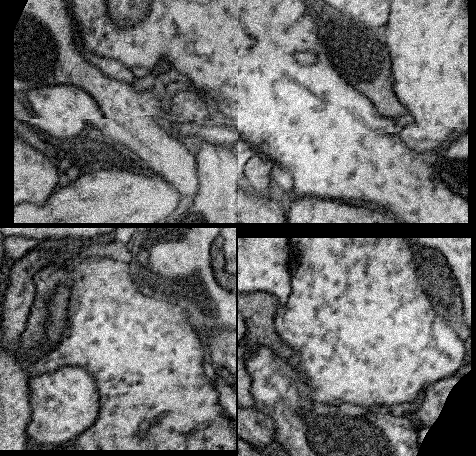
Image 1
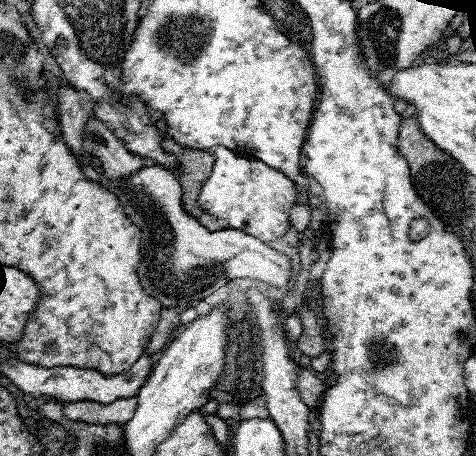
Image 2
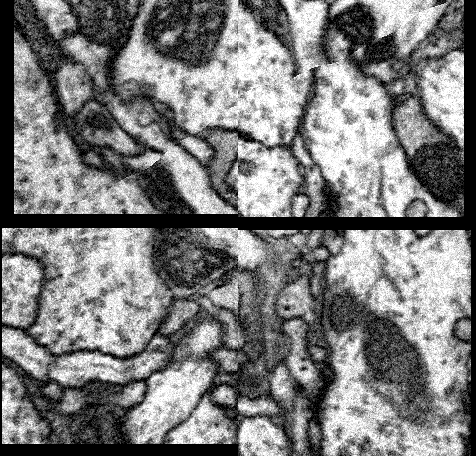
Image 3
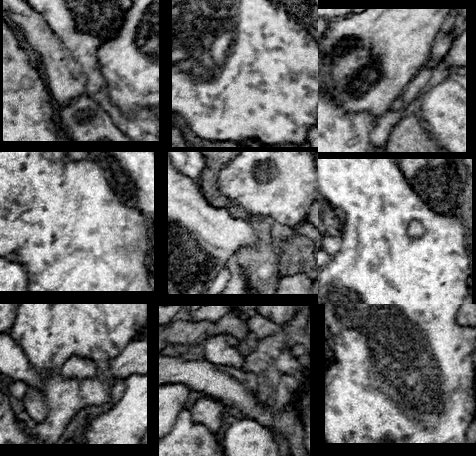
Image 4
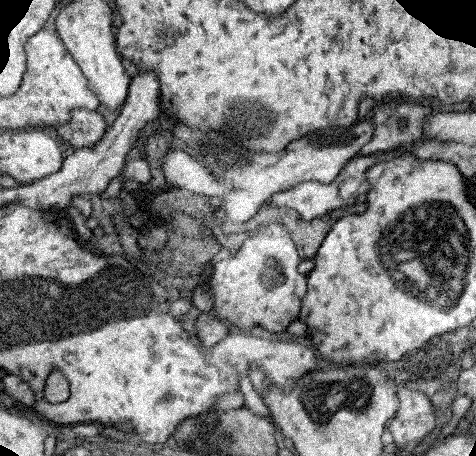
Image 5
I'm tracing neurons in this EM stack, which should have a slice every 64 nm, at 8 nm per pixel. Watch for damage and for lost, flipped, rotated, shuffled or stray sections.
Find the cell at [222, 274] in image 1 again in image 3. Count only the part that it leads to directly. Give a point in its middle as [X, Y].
[226, 145]

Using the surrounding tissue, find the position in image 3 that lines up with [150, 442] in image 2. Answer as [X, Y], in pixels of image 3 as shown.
[160, 426]

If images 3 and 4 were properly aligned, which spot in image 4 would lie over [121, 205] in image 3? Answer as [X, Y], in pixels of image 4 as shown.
[93, 209]

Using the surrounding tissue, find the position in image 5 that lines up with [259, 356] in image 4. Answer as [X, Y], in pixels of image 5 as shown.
[112, 201]

